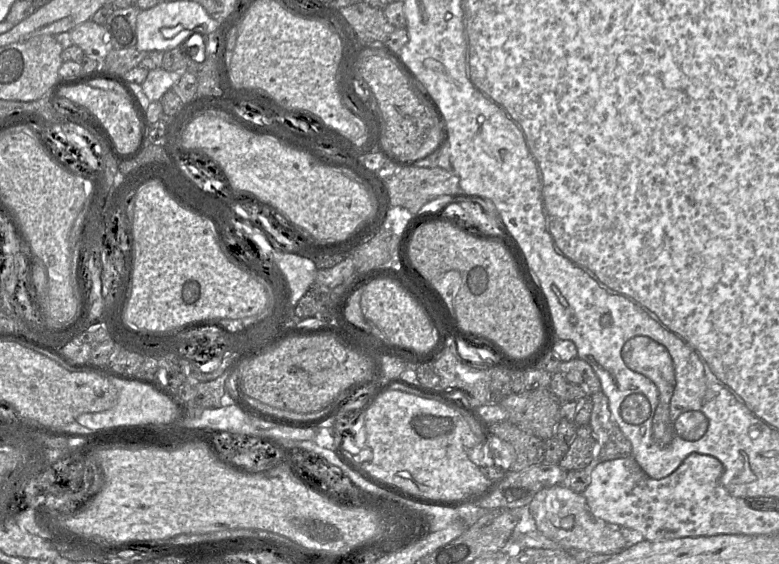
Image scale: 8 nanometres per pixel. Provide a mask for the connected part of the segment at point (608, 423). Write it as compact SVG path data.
M603 391L588 396L593 404L589 425L596 442L595 461L604 462L631 457L631 443L614 421L607 396Z

